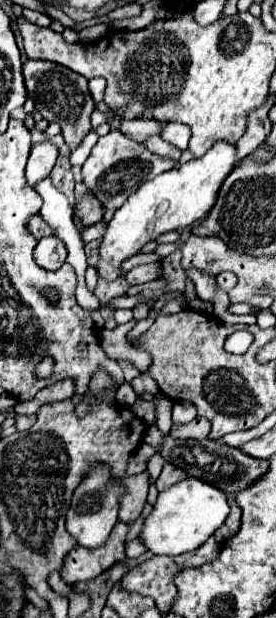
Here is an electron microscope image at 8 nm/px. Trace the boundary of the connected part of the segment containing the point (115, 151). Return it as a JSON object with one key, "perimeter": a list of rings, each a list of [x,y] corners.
{"perimeter":[[[110,130],[106,136],[100,136],[98,144],[92,148],[92,154],[82,166],[82,178],[88,190],[106,206],[104,220],[108,222],[132,192],[136,192],[144,182],[152,180],[154,176],[172,170],[174,166],[176,164],[172,158],[168,160],[168,156],[156,156],[148,152],[144,144],[122,136],[118,130]]]}

